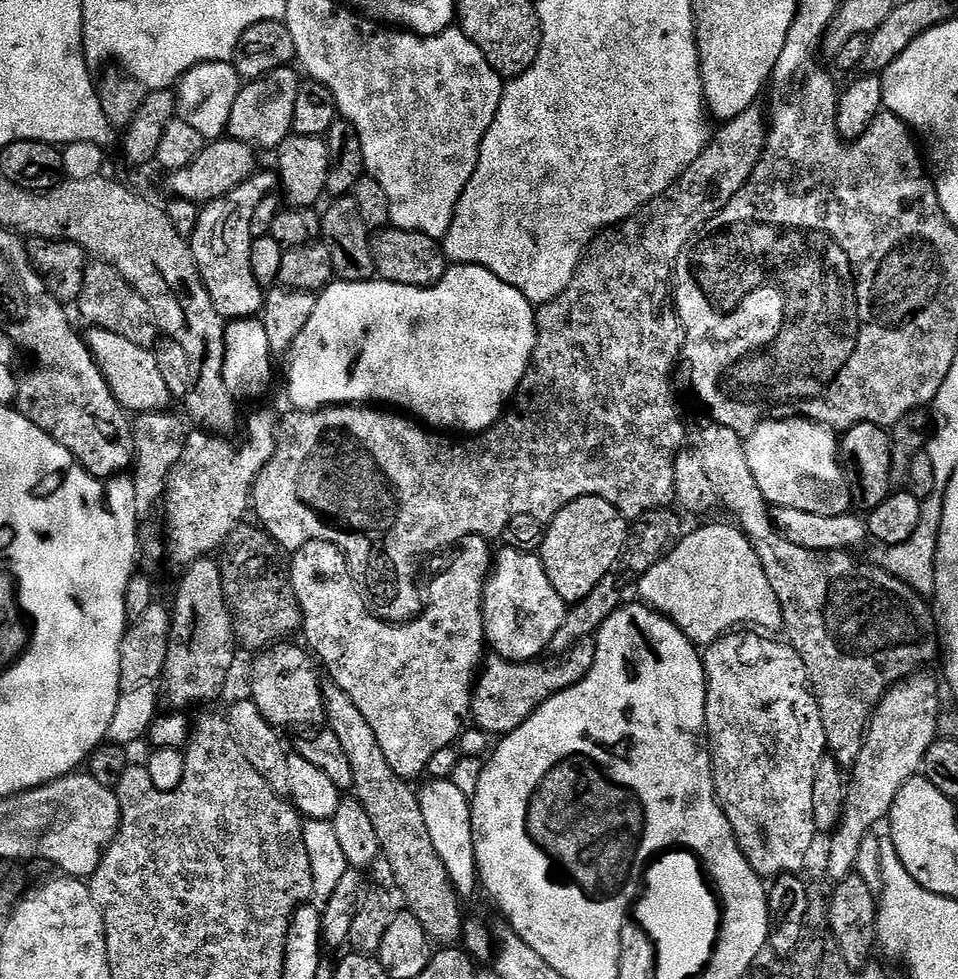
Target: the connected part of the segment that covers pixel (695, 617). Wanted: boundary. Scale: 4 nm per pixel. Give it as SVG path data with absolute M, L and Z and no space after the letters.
M708 524L705 528L700 528L697 532L692 532L688 537L686 536L687 535L685 535L683 539L681 539L679 543L677 543L675 547L665 555L663 560L658 561L654 567L648 569L647 572L643 573L643 575L639 577L640 592L644 595L641 596L643 603L647 604L649 608L660 612L661 615L668 617L669 620L674 621L674 623L686 634L686 638L691 640L692 643L697 646L713 644L713 642L720 639L721 636L729 635L733 630L739 629L736 628L739 624L757 624L758 627L765 628L765 630L760 629L765 633L776 632L778 630L781 631L781 629L784 628L784 615L780 612L780 603L778 602L778 598L774 594L774 590L770 590L770 582L762 570L762 562L756 553L756 545L748 539L743 527L740 529L731 528L728 524Z

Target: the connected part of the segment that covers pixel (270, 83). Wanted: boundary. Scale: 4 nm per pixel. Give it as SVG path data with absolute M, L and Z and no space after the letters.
M289 66L270 70L266 75L245 83L230 113L227 135L242 144L250 144L257 150L278 149L285 139L293 135L294 101L298 98L302 83L302 76L299 75L301 73L295 67Z

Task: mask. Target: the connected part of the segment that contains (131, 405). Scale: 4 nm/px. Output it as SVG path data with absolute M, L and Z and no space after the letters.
M89 327L82 336L96 360L115 400L130 414L165 411L172 402L168 386L157 368L155 351L136 345L108 330Z

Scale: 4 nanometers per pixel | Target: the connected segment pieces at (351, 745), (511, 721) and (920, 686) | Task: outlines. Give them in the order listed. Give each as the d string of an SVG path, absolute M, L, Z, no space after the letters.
M338 694L334 698L329 697L325 703L325 713L335 741L342 746L349 760L355 799L363 805L372 820L379 847L404 896L407 911L418 918L429 939L435 943L440 942L442 946L459 943L465 926L460 910L462 902L446 867L434 850L417 791L412 790L413 785L409 781L401 779L390 769L373 730L352 701L343 700Z
M589 638L579 640L573 648L567 648L559 653L549 664L544 662L525 662L513 664L510 660L503 660L495 654L489 655L483 661L472 689L471 719L476 719L476 724L484 732L493 732L496 738L503 738L509 732L518 730L522 722L530 719L544 703L554 694L562 694L570 686L580 684L582 678L594 666L596 657L596 641Z
M916 674L895 684L886 695L869 720L869 726L865 732L864 744L858 754L855 764L851 765L852 780L847 785L847 800L844 804L844 812L841 814L840 823L832 832L832 845L830 846L830 860L827 870L827 879L832 882L845 880L856 871L858 862L858 850L861 849L862 840L869 836L875 824L880 819L887 817L893 811L896 795L902 790L904 784L909 783L921 771L926 750L937 739L939 733L939 718L942 714L940 700L938 698L938 686L928 676Z

